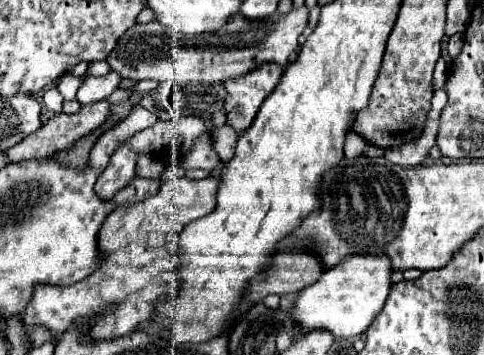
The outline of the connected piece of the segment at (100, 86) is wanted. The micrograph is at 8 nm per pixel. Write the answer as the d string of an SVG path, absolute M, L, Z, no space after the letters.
M112 73L108 77L88 77L84 81L84 85L76 93L76 99L80 101L80 105L86 107L86 105L92 105L92 103L96 103L100 99L106 99L112 77L116 77L116 75Z

